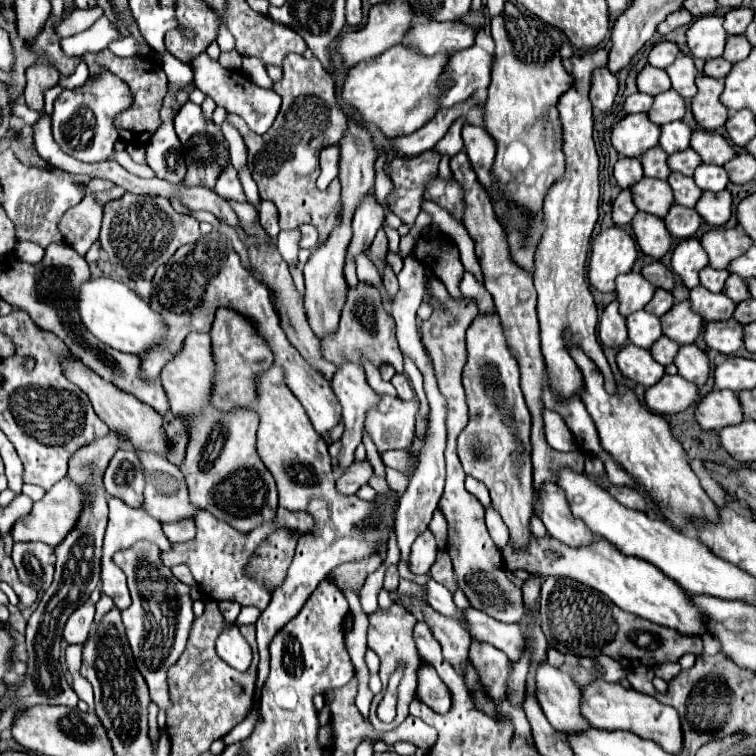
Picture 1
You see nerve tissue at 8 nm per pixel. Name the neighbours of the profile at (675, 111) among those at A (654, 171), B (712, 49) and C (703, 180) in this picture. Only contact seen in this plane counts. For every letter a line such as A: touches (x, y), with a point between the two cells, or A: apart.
A: apart
B: apart
C: apart

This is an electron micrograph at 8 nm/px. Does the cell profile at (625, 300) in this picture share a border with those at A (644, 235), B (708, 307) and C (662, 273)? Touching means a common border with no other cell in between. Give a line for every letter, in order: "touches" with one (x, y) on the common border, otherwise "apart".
A: apart
B: apart
C: touches (648, 280)

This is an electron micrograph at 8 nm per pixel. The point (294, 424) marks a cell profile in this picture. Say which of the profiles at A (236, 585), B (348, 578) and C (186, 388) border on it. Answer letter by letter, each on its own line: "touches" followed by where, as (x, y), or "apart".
A: touches (304, 511)
B: touches (352, 561)
C: touches (262, 461)

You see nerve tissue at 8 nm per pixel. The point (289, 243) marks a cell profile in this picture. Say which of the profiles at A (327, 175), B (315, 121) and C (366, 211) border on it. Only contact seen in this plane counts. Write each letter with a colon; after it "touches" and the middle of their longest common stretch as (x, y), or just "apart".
A: apart
B: touches (290, 228)
C: apart

